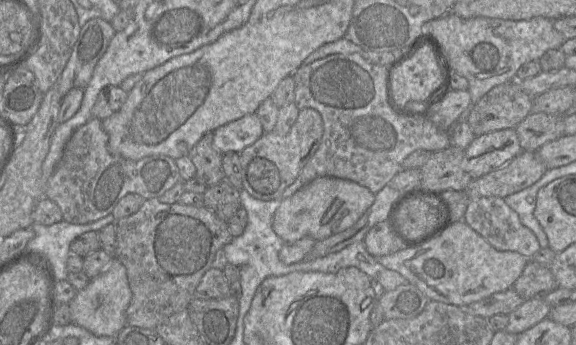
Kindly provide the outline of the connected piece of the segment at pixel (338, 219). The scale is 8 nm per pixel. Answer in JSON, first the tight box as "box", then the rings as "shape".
{"box":[273,177,374,243],"shape":[[[318,177],[292,196],[281,198],[281,204],[274,214],[273,230],[285,243],[303,237],[323,240],[352,227],[373,204],[374,199],[373,192],[352,180]]]}

